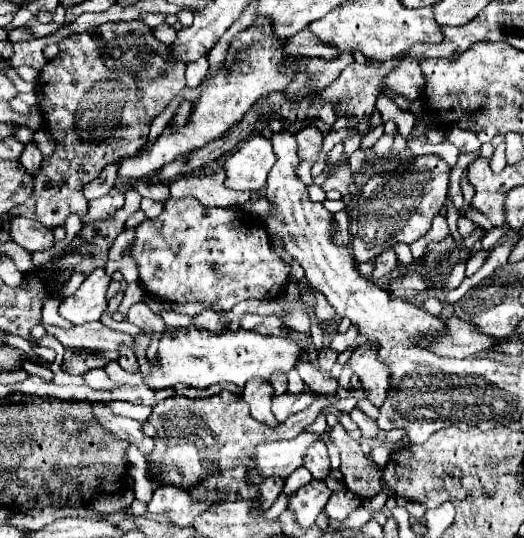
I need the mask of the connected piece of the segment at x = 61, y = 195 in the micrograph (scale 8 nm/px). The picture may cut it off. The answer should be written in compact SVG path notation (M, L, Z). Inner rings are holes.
M107 22L93 30L71 34L61 40L57 58L43 66L37 84L41 84L37 90L39 106L41 112L47 114L47 130L55 136L57 148L51 158L43 160L43 172L35 176L35 194L27 202L27 212L25 206L21 206L19 212L23 212L27 218L43 222L47 228L57 228L65 226L69 214L83 216L87 212L83 186L97 178L105 164L131 158L145 146L153 118L161 114L171 98L185 88L185 62L171 58L171 48L159 42L145 22ZM35 208L45 210L45 218L37 218Z

